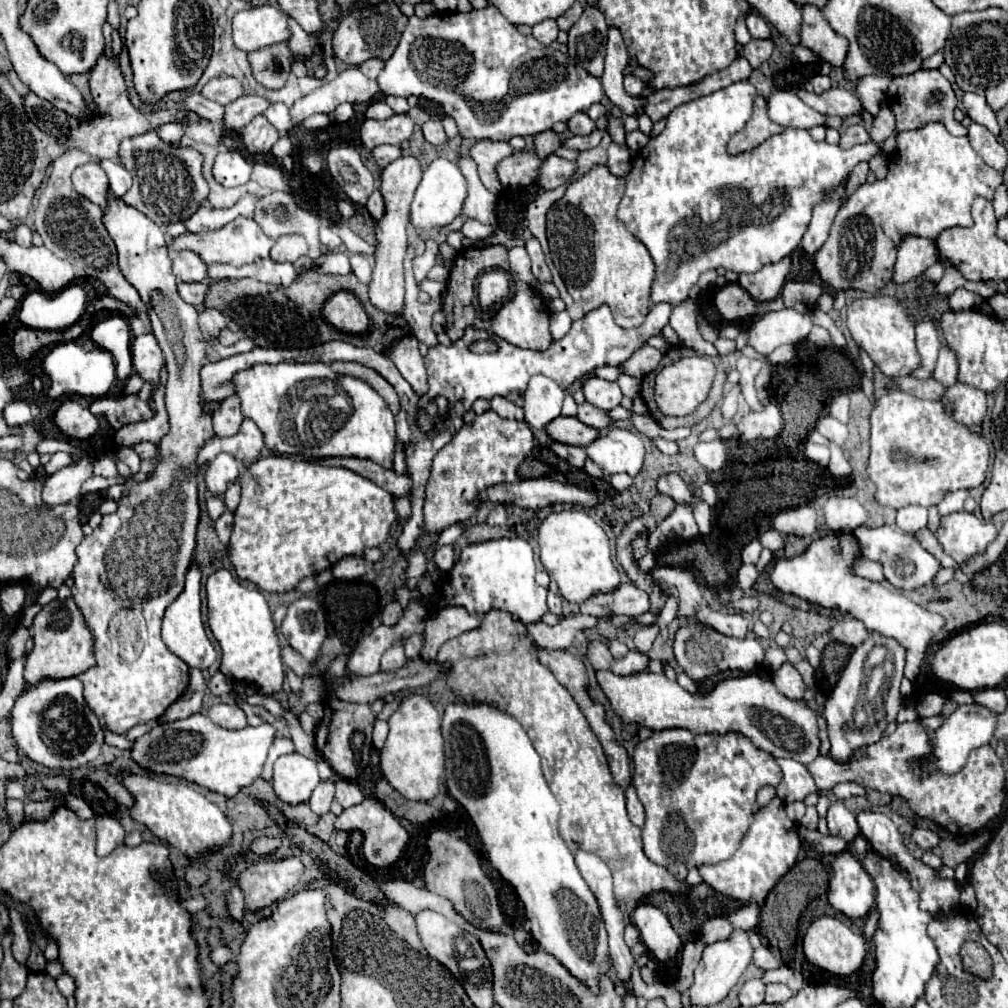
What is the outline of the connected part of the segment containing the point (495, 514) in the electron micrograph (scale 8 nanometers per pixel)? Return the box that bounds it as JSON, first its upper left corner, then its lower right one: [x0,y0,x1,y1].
[487,506,507,526]

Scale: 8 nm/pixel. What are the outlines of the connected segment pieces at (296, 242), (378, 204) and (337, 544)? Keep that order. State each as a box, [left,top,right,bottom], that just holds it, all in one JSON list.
[[271,234,307,262],[367,190,385,220],[227,456,397,592]]

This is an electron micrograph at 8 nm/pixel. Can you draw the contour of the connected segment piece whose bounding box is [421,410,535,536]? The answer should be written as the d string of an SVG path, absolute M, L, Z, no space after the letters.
M493 410L475 416L473 424L465 424L449 444L445 444L433 458L431 474L425 484L423 504L423 534L439 534L441 530L469 520L475 510L475 498L481 490L499 482L519 482L517 468L533 450L533 432L527 422L505 420Z

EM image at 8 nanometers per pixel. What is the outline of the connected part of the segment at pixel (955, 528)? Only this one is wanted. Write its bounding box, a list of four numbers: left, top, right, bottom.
[935,510,997,562]

